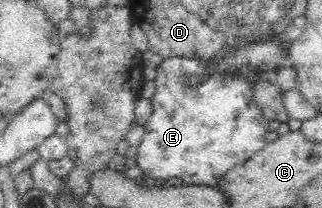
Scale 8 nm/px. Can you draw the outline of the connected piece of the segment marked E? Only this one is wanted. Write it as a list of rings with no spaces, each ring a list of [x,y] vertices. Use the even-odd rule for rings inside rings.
[[[281,38],[259,39],[239,47],[221,49],[209,63],[198,57],[167,57],[156,67],[156,93],[149,99],[153,114],[144,124],[145,133],[137,146],[136,165],[151,179],[181,177],[185,185],[217,186],[223,176],[238,163],[247,161],[267,143],[268,119],[255,104],[252,87],[271,69],[291,66],[287,50],[283,50]],[[181,75],[206,75],[207,79],[196,86],[183,82]]]

